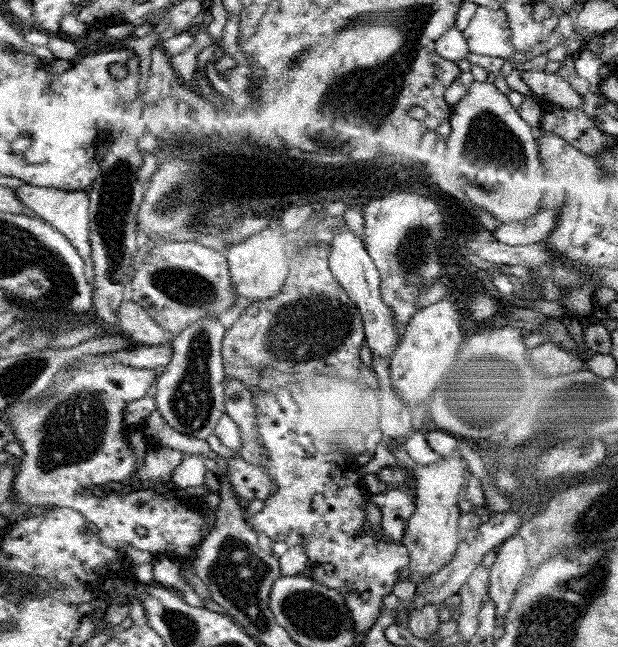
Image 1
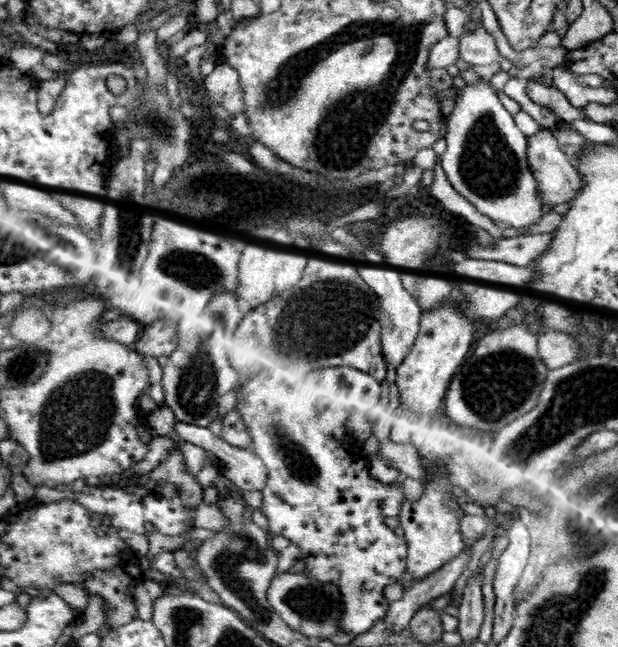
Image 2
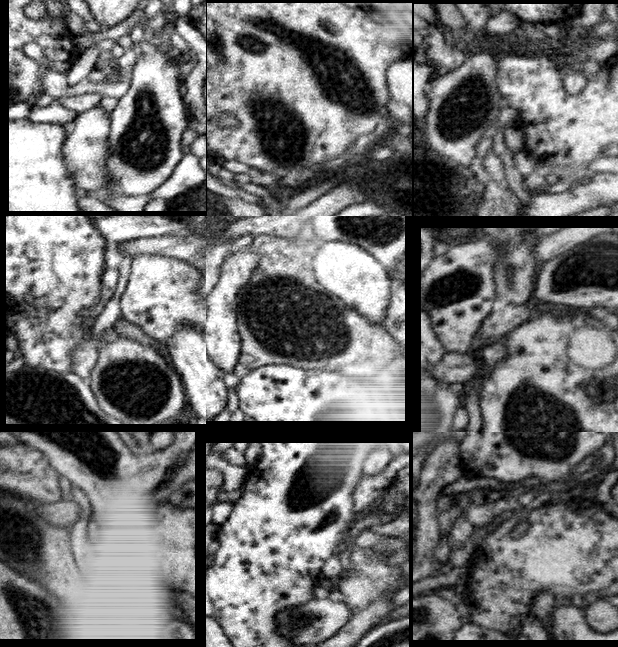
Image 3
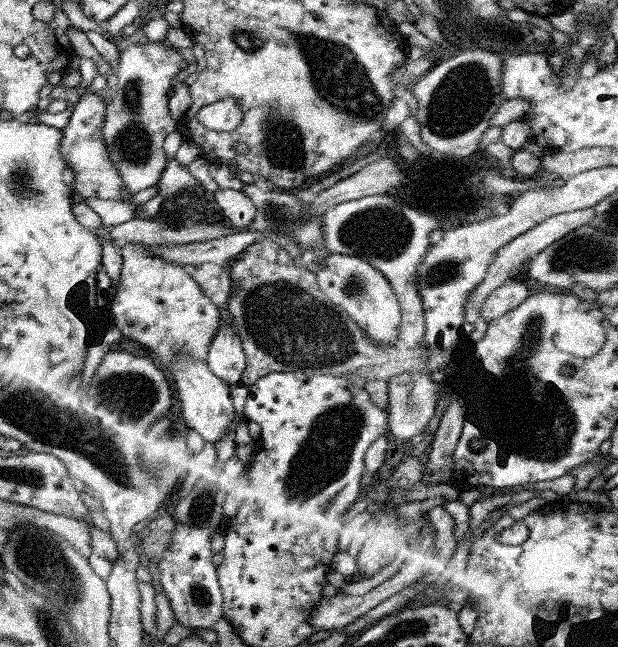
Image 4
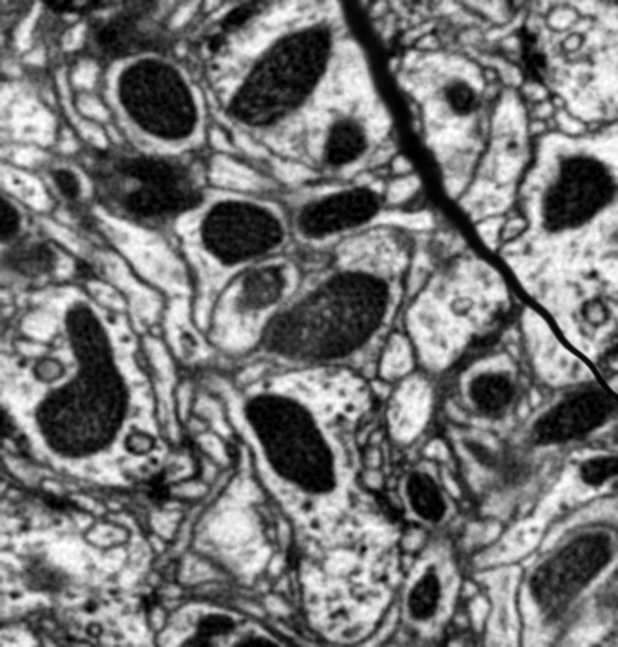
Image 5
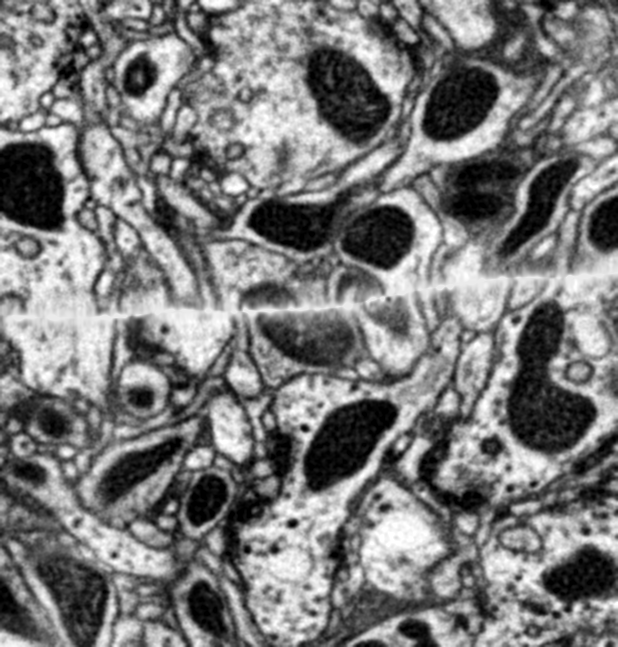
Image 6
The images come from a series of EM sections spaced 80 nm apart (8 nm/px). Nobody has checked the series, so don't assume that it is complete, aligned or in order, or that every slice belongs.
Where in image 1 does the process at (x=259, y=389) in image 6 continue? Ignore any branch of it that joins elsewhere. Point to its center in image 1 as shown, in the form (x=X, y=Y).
(x=350, y=266)

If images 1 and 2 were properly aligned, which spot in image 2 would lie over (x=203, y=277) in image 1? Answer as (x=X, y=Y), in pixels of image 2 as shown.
(x=220, y=263)

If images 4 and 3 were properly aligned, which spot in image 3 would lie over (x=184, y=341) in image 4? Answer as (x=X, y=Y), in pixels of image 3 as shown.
(x=193, y=335)

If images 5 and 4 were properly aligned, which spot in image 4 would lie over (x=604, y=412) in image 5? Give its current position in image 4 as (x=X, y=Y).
(x=23, y=418)

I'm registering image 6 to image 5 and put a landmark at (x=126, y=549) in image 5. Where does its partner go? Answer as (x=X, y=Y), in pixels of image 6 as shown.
(x=501, y=552)

